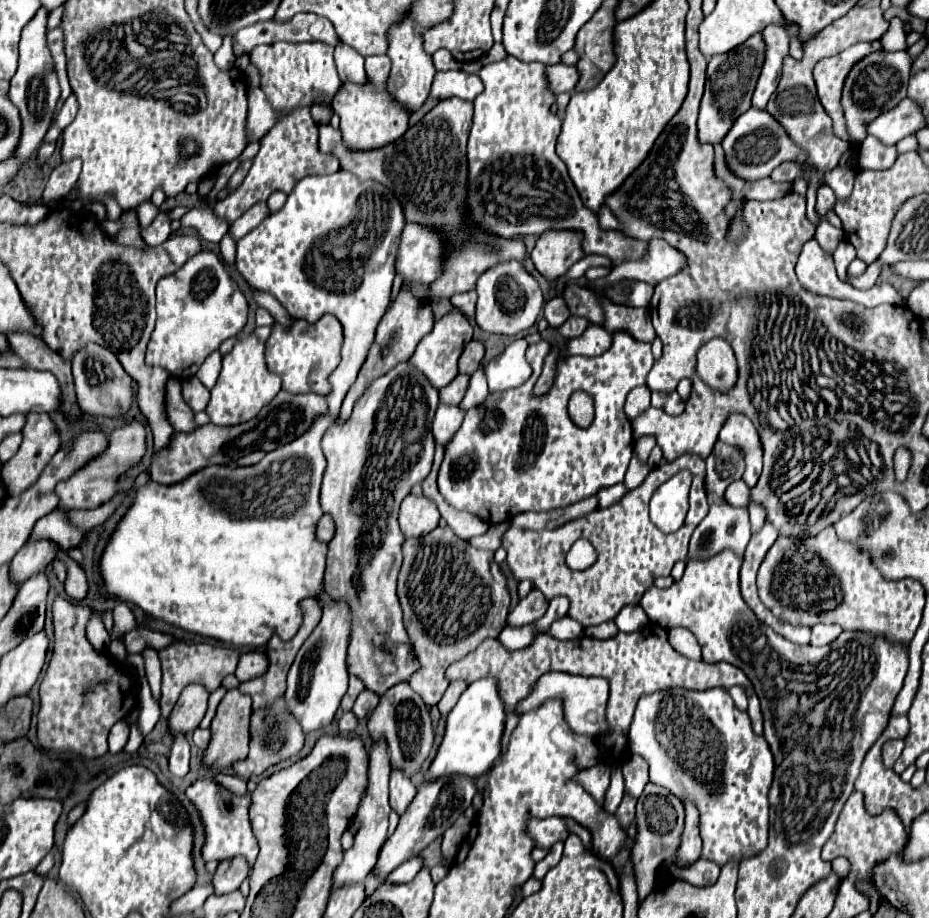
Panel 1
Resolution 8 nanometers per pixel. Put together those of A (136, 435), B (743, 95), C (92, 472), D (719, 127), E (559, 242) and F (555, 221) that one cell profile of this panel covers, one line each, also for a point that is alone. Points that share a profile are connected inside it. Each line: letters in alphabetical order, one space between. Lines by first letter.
A C
B D
E
F

